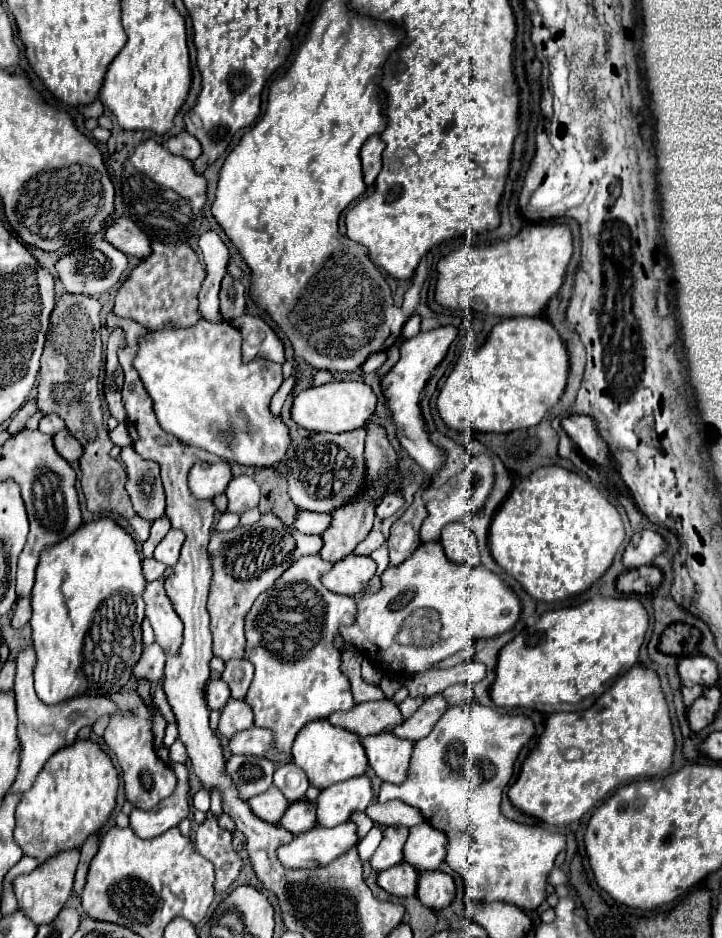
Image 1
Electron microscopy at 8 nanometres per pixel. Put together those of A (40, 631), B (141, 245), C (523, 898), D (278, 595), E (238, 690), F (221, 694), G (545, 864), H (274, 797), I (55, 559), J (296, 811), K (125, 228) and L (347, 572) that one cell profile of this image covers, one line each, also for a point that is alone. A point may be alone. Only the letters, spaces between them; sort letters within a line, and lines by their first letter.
A I
B K
C G
D
E
F
H
J
L

